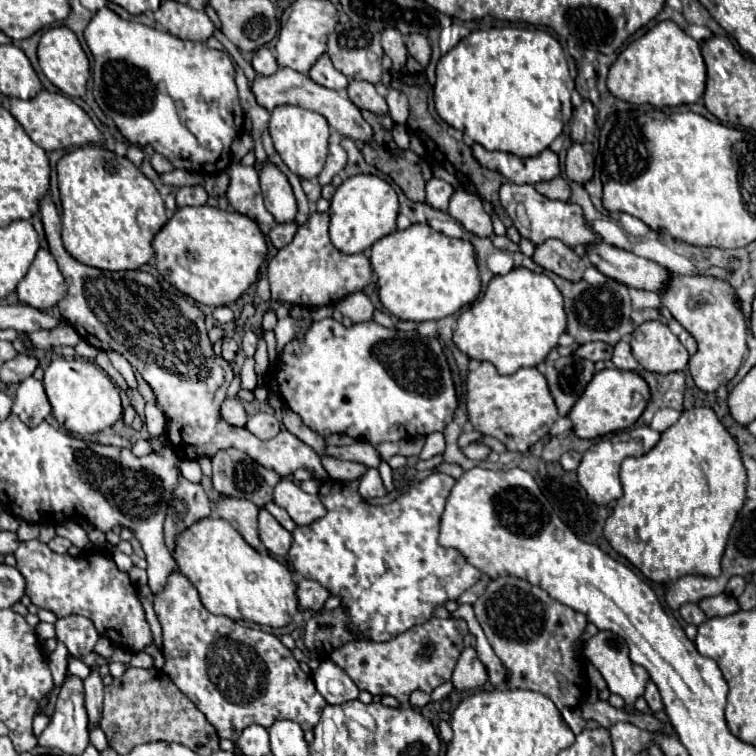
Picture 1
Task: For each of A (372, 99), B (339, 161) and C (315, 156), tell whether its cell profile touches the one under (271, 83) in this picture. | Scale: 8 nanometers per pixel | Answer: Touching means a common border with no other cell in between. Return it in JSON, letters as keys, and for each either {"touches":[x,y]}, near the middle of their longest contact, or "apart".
{"A":{"touches":[352,102]},"B":{"touches":[337,132]},"C":{"touches":[309,110]}}

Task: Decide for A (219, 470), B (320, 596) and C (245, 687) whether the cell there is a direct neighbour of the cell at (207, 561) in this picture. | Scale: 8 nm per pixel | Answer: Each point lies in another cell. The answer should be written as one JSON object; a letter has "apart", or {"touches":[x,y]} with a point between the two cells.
{"A":"apart","B":{"touches":[297,597]},"C":{"touches":[200,598]}}

